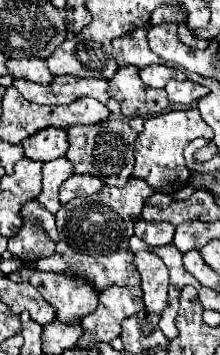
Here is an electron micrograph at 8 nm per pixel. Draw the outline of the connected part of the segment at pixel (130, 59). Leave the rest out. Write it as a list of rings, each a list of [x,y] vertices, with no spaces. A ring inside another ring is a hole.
[[[146,27],[134,29],[132,33],[114,39],[114,57],[118,59],[120,67],[122,65],[136,65],[136,67],[146,67],[152,63],[162,63],[164,59],[158,59],[146,43]]]

